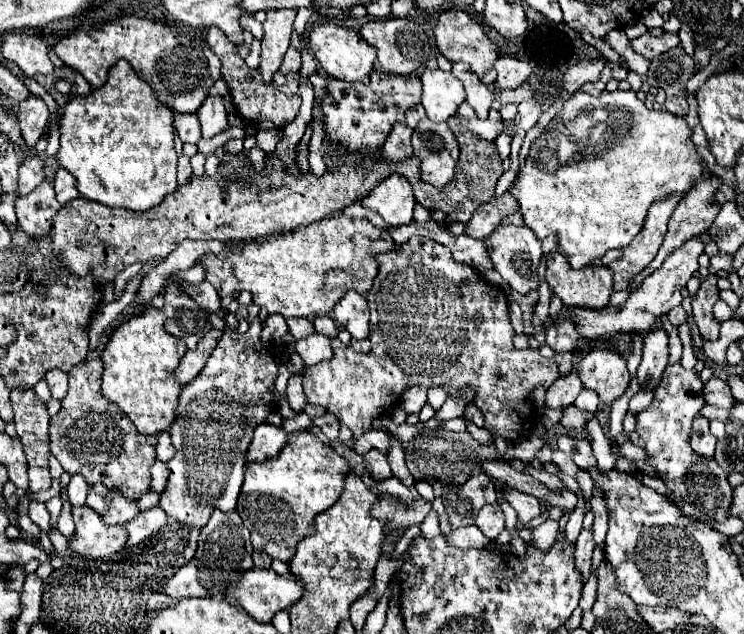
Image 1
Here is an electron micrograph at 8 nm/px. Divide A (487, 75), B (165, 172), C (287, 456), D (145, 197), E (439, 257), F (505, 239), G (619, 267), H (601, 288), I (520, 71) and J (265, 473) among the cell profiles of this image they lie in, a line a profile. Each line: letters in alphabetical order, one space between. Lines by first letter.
A
B D
C J
E
F
G
H
I

